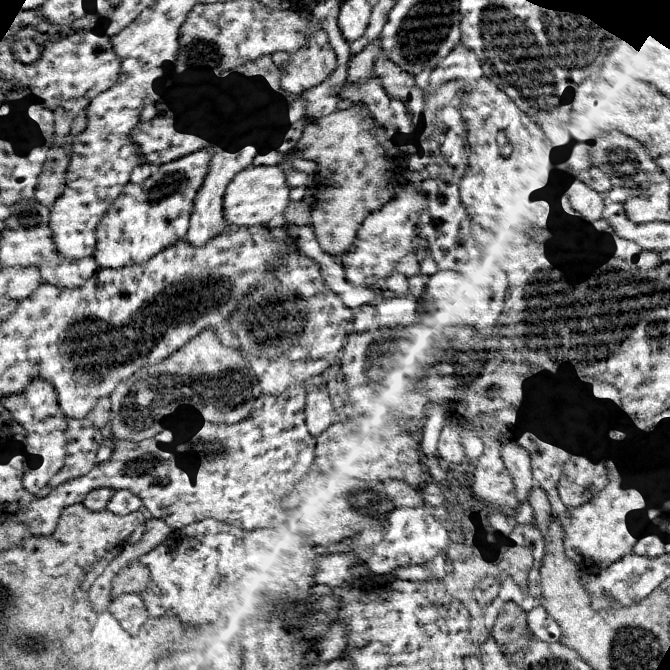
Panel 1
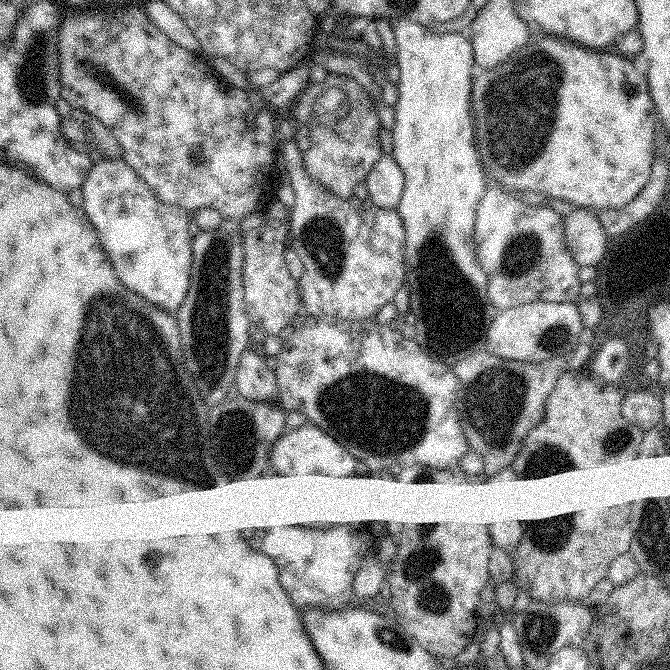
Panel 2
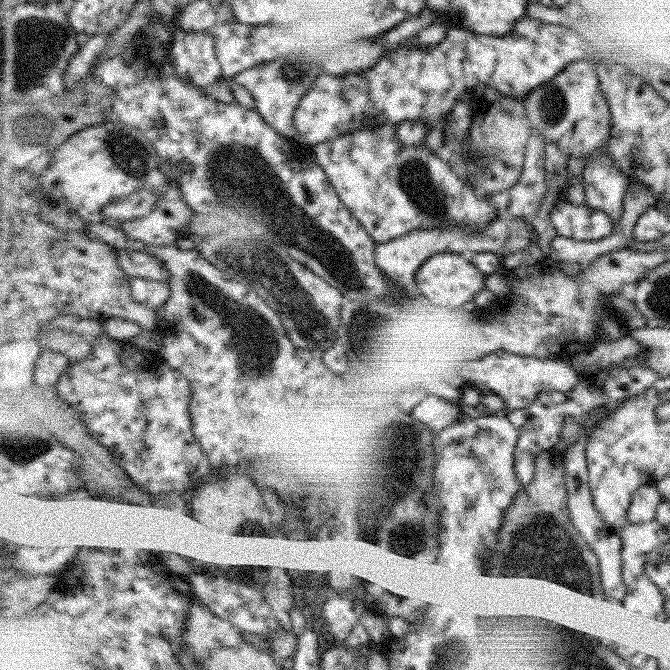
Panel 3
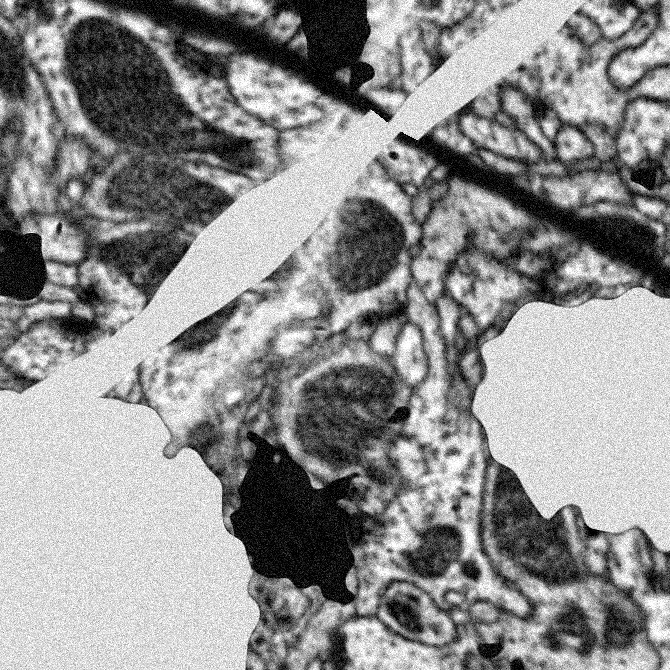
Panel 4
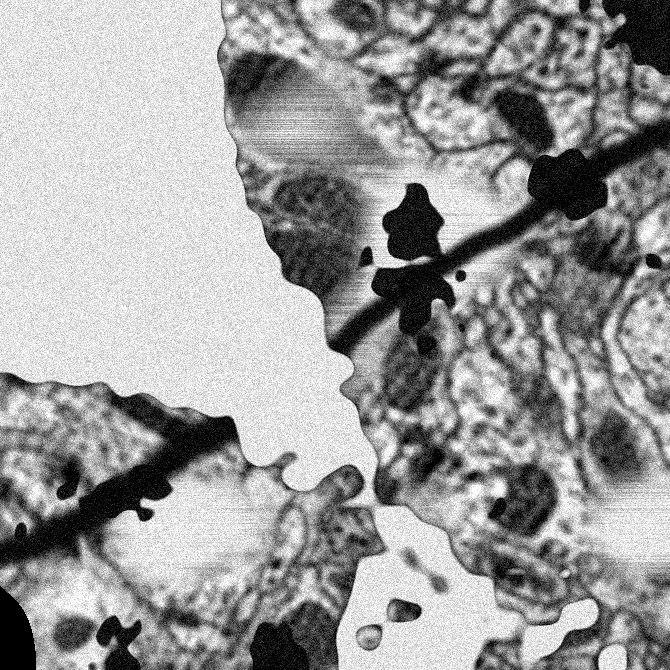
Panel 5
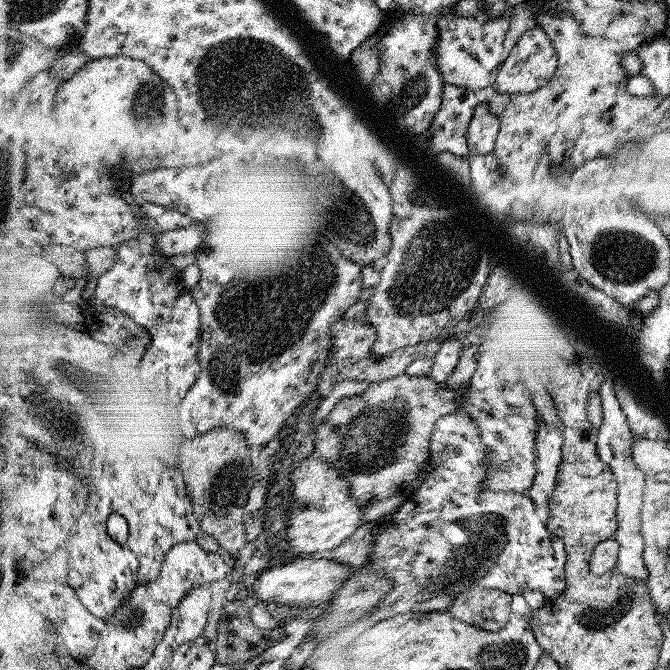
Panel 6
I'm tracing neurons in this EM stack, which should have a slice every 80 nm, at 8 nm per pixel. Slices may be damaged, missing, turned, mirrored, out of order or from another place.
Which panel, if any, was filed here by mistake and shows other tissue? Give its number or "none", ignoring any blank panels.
2

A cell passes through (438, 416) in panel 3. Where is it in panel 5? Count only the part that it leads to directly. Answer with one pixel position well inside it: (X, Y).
(461, 303)

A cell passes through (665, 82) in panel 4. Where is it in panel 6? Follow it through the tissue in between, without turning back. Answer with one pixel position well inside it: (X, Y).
(581, 107)

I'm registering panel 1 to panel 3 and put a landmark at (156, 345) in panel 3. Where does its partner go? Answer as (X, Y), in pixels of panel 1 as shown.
(165, 523)

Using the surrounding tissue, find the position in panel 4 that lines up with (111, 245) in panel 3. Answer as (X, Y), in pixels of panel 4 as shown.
(11, 218)

